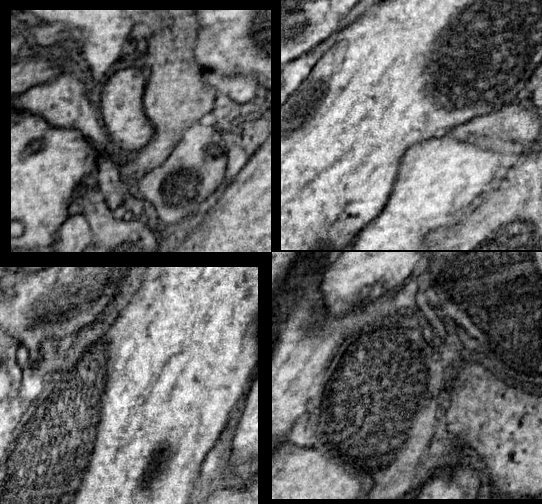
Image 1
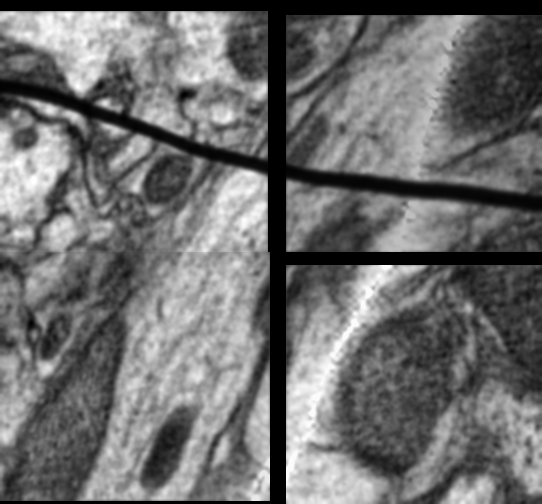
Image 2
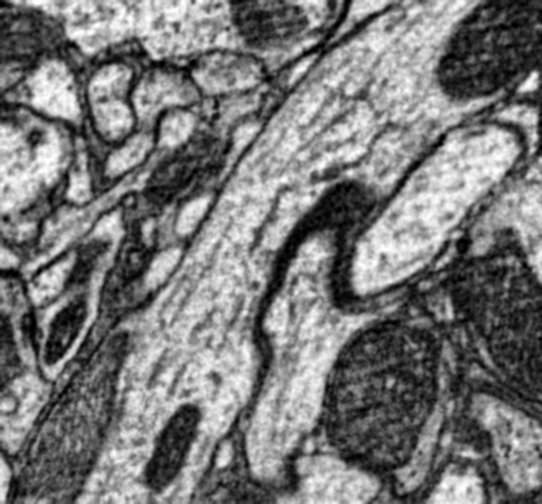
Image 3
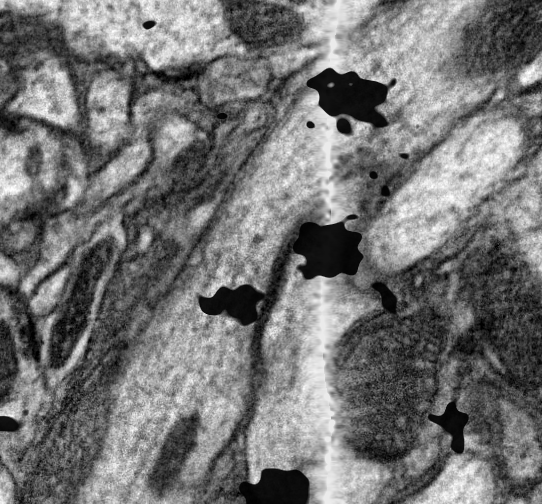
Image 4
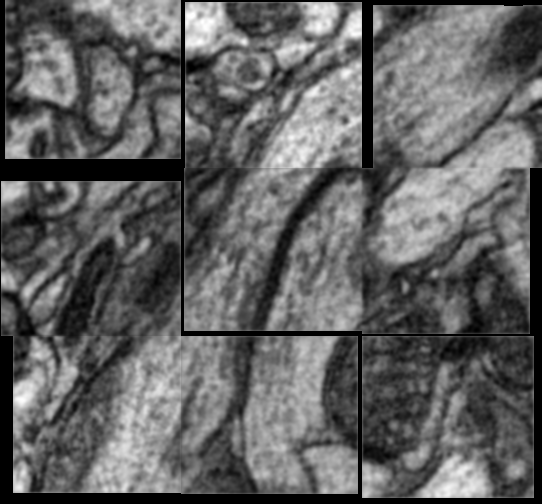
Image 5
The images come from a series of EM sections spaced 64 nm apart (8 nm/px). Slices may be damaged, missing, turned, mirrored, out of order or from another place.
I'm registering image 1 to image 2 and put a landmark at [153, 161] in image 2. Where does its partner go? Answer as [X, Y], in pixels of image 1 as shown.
[166, 169]

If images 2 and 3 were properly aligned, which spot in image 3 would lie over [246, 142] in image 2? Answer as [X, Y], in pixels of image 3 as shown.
[255, 107]

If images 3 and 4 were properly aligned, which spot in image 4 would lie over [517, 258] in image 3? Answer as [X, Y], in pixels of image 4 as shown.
[517, 249]

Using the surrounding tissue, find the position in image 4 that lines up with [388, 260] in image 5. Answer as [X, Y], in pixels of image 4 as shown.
[401, 253]

